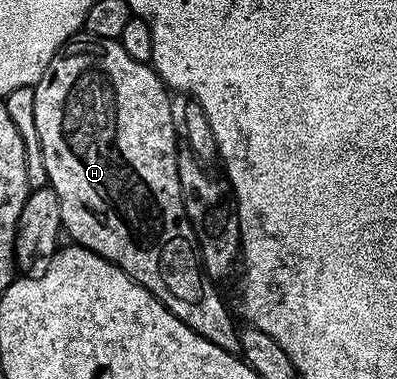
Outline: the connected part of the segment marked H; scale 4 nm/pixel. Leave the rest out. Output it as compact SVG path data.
M76 36L70 42L66 42L63 47L49 60L49 68L41 76L39 83L34 86L35 99L33 100L33 116L37 116L37 136L41 136L41 152L45 156L45 172L50 189L57 192L57 200L61 204L61 220L63 230L72 243L84 246L86 250L92 250L97 256L109 260L117 268L124 270L129 277L137 284L141 284L157 301L164 306L177 320L181 320L197 336L205 336L217 348L233 355L239 354L239 333L237 325L231 319L231 314L227 311L225 303L219 299L219 294L209 285L205 277L199 260L199 247L195 245L195 233L187 219L185 204L181 200L181 180L177 172L179 163L180 143L175 143L177 138L177 114L171 111L171 98L163 81L148 63L138 62L122 46L119 40L113 38L92 38L90 36Z

